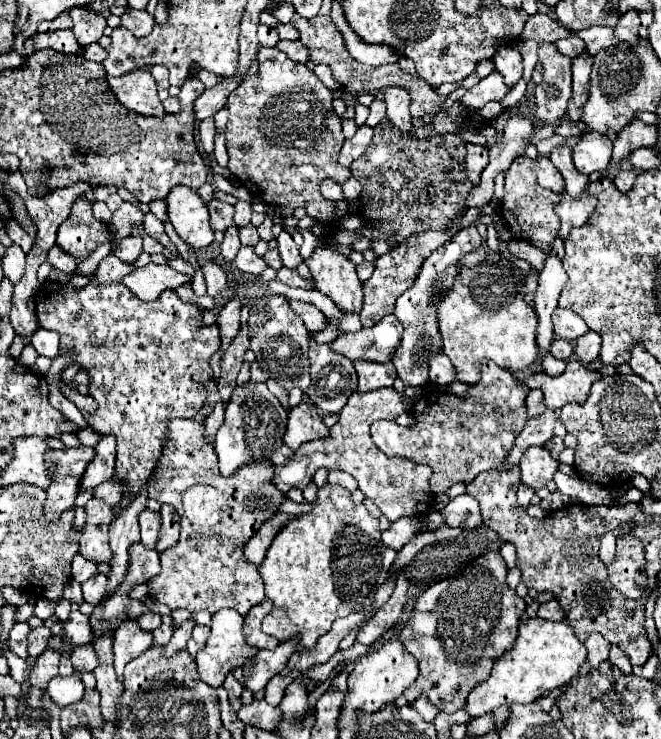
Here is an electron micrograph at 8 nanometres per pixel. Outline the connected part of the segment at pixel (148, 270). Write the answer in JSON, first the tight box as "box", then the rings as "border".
{"box":[122,263,192,301],"border":[[[148,263],[140,269],[134,269],[132,275],[122,281],[140,301],[154,301],[162,291],[176,289],[184,283],[192,283],[190,275],[182,275],[168,265]]]}

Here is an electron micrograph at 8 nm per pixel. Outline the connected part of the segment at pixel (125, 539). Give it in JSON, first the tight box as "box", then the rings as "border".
{"box":[104,485,148,599],"border":[[[148,485],[136,499],[132,499],[132,507],[124,511],[124,515],[116,515],[110,527],[110,549],[112,549],[112,559],[110,559],[110,575],[108,575],[108,587],[104,599],[108,599],[122,583],[128,571],[128,561],[130,561],[130,547],[134,543],[140,543],[140,529],[136,527],[136,519],[140,511],[146,509]]]}

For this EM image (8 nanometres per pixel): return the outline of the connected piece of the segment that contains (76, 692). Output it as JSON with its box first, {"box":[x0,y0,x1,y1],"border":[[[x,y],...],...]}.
{"box":[48,671,84,707],"border":[[[80,671],[64,677],[56,675],[48,683],[48,693],[52,693],[52,701],[58,707],[66,707],[72,703],[78,703],[84,697],[84,683],[80,679]]]}

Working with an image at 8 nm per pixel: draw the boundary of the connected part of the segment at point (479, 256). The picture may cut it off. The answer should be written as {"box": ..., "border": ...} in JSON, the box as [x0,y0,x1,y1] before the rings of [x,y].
{"box":[460,243,486,267],"border":[[[486,243],[480,247],[480,251],[472,251],[472,253],[468,253],[464,259],[462,259],[462,263],[460,263],[460,267],[474,267],[474,265],[478,265],[478,263],[482,263],[484,259],[486,259]]]}

